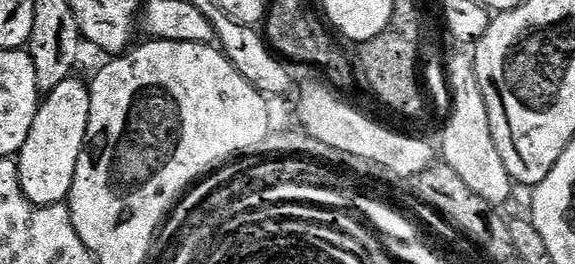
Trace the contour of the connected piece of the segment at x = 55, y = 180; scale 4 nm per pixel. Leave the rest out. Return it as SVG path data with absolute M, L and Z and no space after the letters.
M78 78L62 80L62 84L41 101L30 136L26 136L26 144L20 149L20 187L35 206L61 205L74 184L74 168L78 168L78 156L84 147L90 120L90 86L87 81L79 82Z

